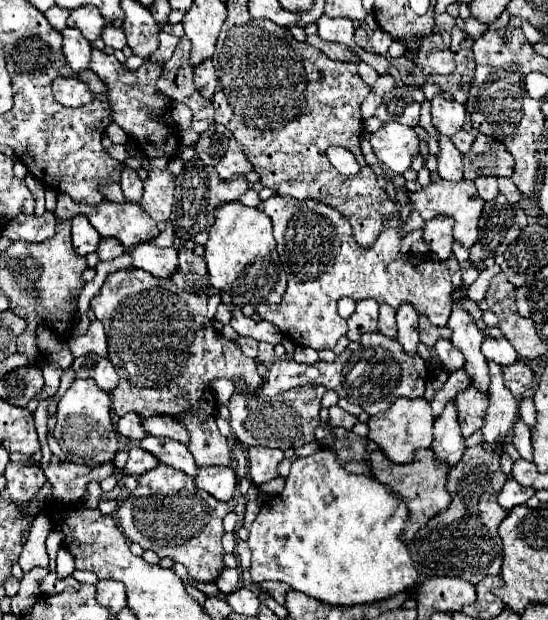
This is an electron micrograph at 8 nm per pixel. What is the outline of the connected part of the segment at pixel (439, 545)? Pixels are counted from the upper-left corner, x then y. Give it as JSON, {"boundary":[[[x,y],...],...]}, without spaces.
{"boundary":[[[480,443],[476,447],[466,449],[464,457],[450,467],[448,471],[448,481],[446,481],[446,491],[450,493],[452,501],[450,507],[440,511],[436,517],[428,521],[412,539],[410,555],[414,561],[416,571],[422,577],[460,577],[472,585],[482,581],[488,575],[500,575],[500,565],[502,565],[502,541],[498,537],[498,523],[508,515],[504,507],[498,505],[496,497],[502,485],[506,483],[506,477],[500,471],[500,453],[502,453],[502,443]]]}

